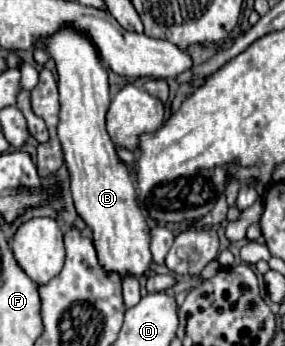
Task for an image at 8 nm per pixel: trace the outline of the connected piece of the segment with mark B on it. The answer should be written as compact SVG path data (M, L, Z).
M64 27L50 37L42 37L40 43L54 59L58 71L58 137L70 173L70 189L76 211L94 231L92 239L98 249L100 265L106 271L116 271L120 277L126 273L140 277L152 263L150 227L138 207L130 169L120 161L116 145L106 131L106 111L110 105L108 71L98 55L98 49L84 31Z

